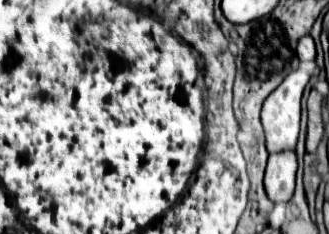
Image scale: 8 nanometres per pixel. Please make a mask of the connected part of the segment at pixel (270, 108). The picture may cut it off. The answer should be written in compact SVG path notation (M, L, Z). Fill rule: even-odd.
M293 71L265 99L261 123L265 131L265 147L269 153L295 149L301 119L301 95L309 81L307 71Z

